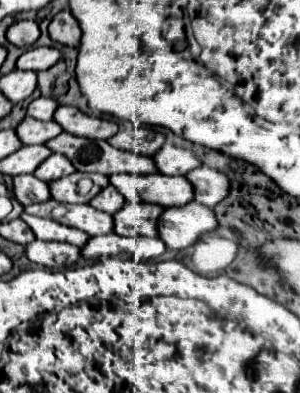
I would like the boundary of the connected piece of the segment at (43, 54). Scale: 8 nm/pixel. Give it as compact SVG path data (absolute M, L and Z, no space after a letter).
M32 47L20 55L16 67L30 71L44 71L46 67L52 67L58 61L58 55L60 51L54 47Z

